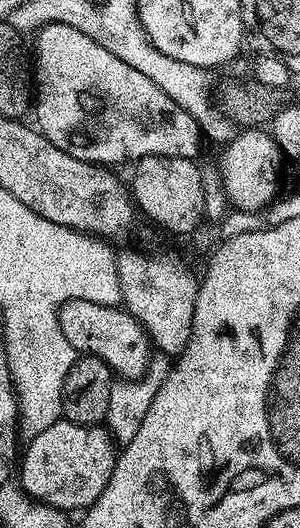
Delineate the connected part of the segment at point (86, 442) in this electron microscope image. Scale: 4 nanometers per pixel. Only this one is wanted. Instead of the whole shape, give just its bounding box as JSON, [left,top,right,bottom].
[19,421,119,512]

